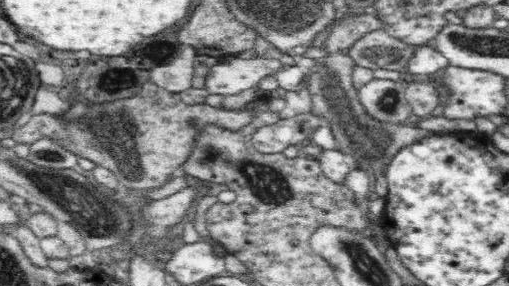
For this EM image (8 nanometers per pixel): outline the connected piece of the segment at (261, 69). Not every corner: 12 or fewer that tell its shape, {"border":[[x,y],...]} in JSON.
{"border":[[236,55],[205,78],[210,94],[236,94],[275,75],[283,60]]}

